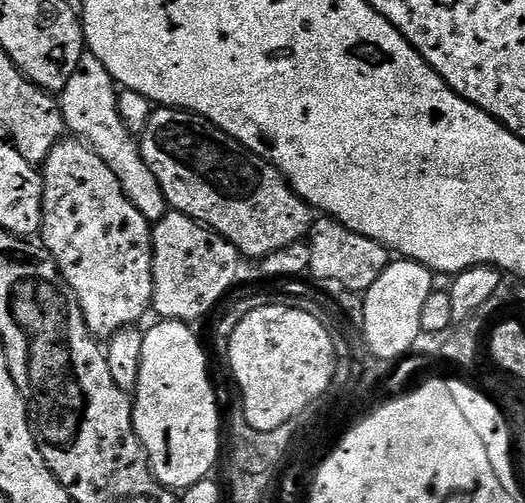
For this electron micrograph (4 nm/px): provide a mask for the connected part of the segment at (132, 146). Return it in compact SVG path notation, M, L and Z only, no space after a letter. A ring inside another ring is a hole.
M85 51L81 55L81 63L77 63L73 76L69 78L69 83L65 83L57 100L64 126L70 132L72 129L75 132L72 134L88 145L107 164L109 171L113 171L113 175L117 175L117 183L121 183L121 191L125 191L129 203L133 203L147 221L156 223L166 216L169 206L161 191L161 183L157 183L157 177L149 171L149 167L145 167L136 134L129 132L126 123L119 117L119 94L117 83L109 71L105 71L105 63Z

